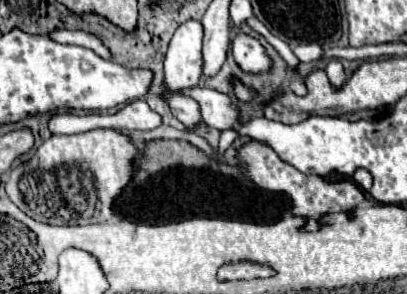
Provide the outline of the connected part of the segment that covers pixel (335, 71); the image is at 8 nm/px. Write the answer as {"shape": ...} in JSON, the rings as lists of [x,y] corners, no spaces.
{"shape":[[[332,59],[330,63],[328,63],[328,67],[326,67],[326,73],[328,73],[328,79],[330,79],[330,83],[334,85],[334,87],[342,87],[342,81],[344,81],[344,69],[342,69],[342,65],[340,65],[340,61],[336,61],[336,59]]]}

